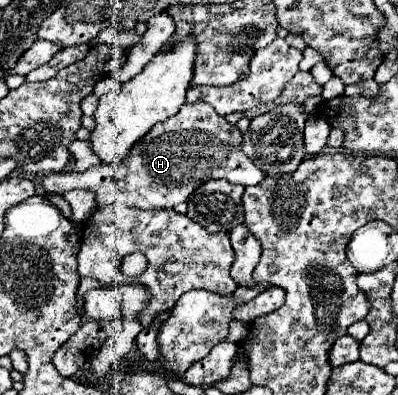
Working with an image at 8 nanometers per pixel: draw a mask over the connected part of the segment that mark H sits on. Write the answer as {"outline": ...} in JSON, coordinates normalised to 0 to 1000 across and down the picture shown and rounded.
{"outline":[[[462,261],[447,291],[397,311],[352,352],[327,392],[302,418],[246,418],[211,438],[121,438],[106,448],[106,468],[121,489],[156,494],[176,478],[221,478],[241,494],[246,524],[276,519],[276,514],[312,514],[317,524],[347,524],[347,529],[427,529],[447,514],[462,514],[472,494],[503,473],[503,463],[518,463],[523,453],[573,453],[588,468],[643,468],[663,453],[663,438],[608,387],[608,337],[593,316],[578,316],[558,291],[538,281],[523,261]]]}

